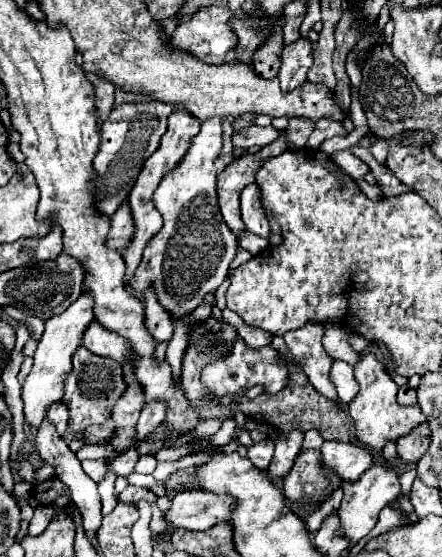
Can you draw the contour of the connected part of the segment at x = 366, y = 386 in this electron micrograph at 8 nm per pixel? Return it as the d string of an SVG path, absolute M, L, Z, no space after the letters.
M374 354L360 358L356 366L356 382L360 384L360 390L356 398L348 404L348 414L354 420L354 436L364 448L382 452L382 448L388 442L396 442L398 438L408 436L416 426L420 426L426 420L418 406L400 406L396 402L398 386L384 372L382 364L376 360Z

